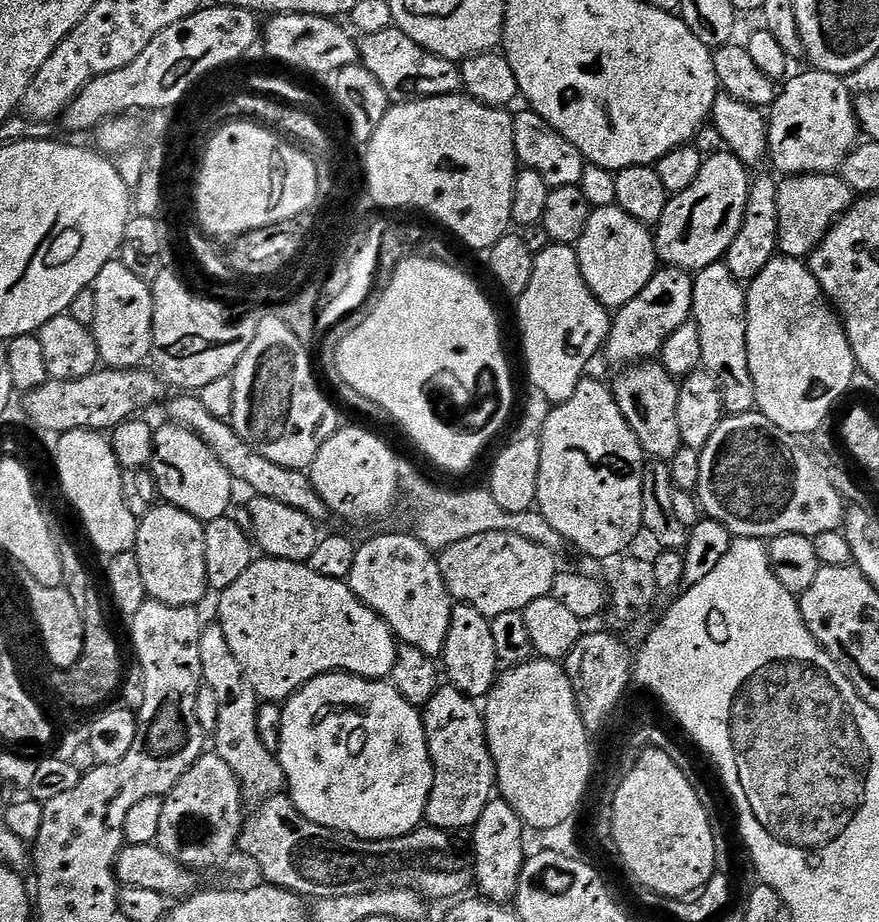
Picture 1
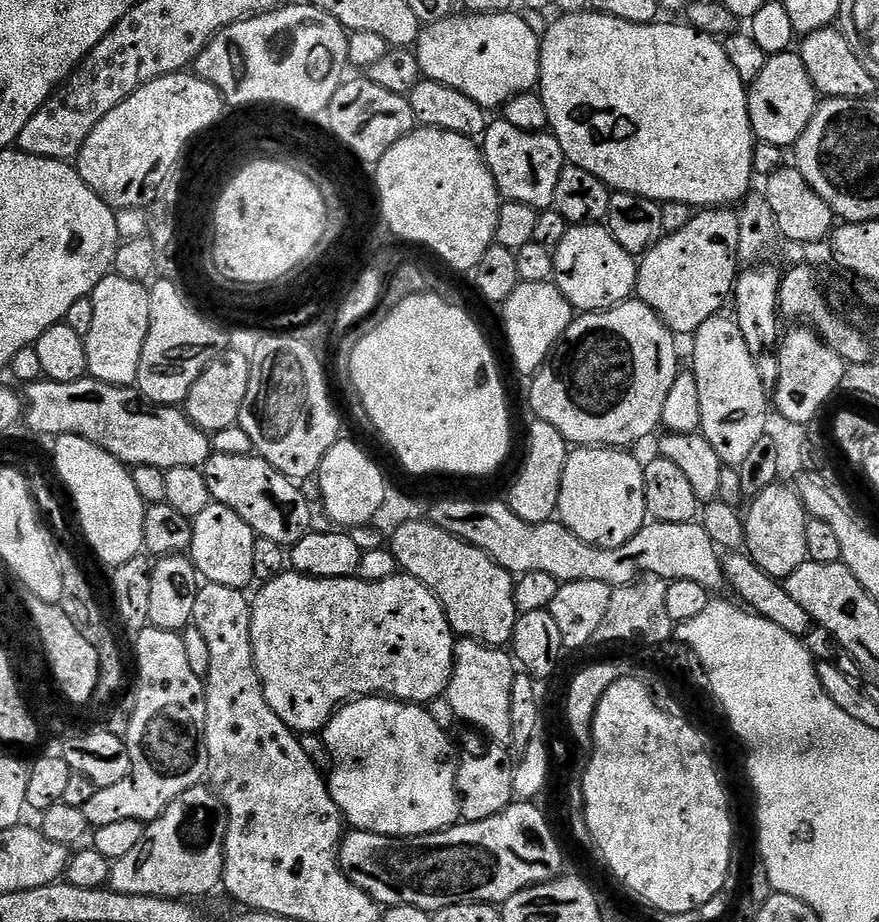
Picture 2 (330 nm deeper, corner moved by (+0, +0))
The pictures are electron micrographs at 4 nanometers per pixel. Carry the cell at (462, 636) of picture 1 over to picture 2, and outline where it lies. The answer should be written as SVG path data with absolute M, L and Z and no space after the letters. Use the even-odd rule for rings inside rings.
M457 639L454 662L452 663L452 677L448 683L448 691L446 693L450 706L454 706L454 714L457 721L464 723L465 720L466 723L473 724L476 728L481 728L492 739L489 741L510 741L511 688L514 686L517 673L518 668L514 663L513 657L504 648L493 648L491 644L483 644L480 640Z

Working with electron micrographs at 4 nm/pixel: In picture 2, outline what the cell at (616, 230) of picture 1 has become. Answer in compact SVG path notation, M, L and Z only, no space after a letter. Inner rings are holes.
M603 223L578 224L569 227L566 238L558 242L558 246L552 252L554 283L563 296L572 303L577 313L603 312L605 308L612 308L616 304L622 304L629 299L636 290L637 257L631 256L609 234Z

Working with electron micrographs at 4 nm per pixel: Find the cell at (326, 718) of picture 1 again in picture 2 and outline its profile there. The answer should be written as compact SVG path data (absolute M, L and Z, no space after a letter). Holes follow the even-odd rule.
M379 694L349 700L332 713L322 735L332 759L328 789L341 816L355 831L425 836L460 820L460 795L456 793L458 756L452 753L449 733L430 718L427 707Z

